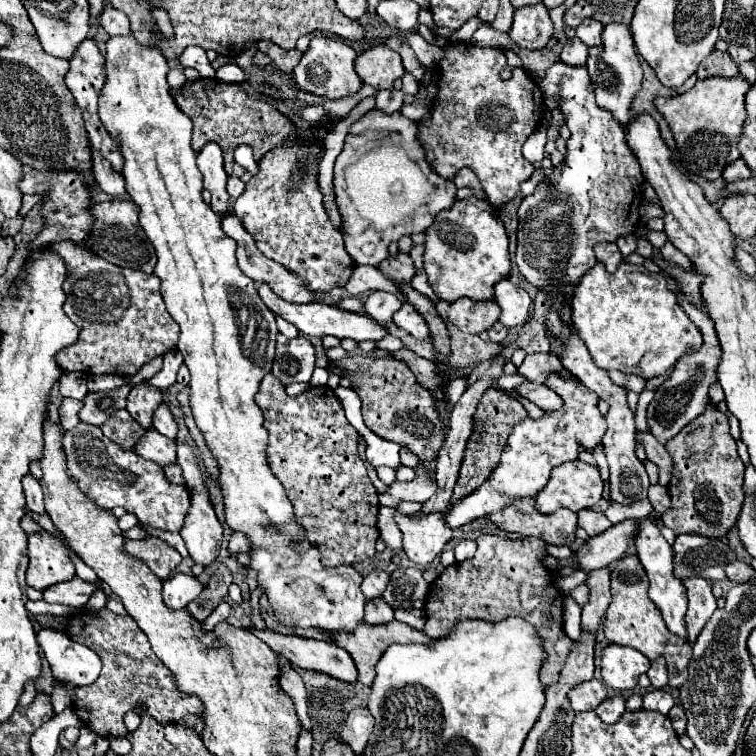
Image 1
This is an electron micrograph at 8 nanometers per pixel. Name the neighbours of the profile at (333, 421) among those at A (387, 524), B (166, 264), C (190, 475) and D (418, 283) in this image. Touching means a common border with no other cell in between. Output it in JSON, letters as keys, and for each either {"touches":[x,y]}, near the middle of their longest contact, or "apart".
{"A":{"touches":[376,521]},"B":{"touches":[268,461]},"C":"apart","D":"apart"}

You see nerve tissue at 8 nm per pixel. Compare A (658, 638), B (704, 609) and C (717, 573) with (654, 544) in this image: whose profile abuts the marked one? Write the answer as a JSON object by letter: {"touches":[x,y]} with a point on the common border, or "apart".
{"A":{"touches":[655,604]},"B":{"touches":[686,611]},"C":{"touches":[673,566]}}

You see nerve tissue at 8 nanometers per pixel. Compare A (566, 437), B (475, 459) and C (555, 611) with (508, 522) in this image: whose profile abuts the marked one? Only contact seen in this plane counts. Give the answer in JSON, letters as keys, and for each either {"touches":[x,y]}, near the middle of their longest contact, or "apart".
{"A":{"touches":[510,504]},"B":"apart","C":{"touches":[535,536]}}

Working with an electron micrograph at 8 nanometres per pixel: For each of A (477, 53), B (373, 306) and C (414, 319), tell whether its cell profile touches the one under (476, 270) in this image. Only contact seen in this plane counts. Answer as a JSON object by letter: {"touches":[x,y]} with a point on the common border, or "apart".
{"A":{"touches":[490,204]},"B":"apart","C":"apart"}

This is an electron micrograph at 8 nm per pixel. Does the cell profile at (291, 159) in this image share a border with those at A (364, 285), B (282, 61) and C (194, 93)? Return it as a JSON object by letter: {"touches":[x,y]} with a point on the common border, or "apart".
{"A":{"touches":[350,275]},"B":"apart","C":{"touches":[277,146]}}

